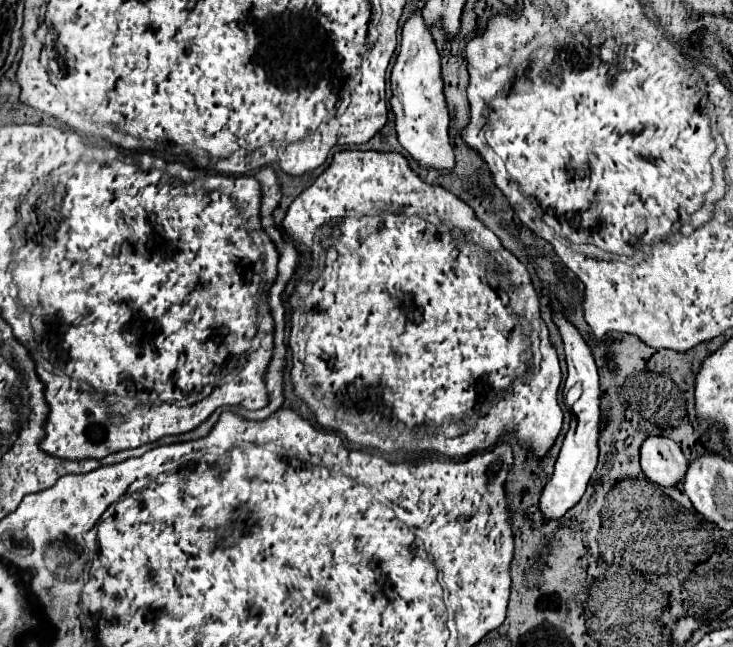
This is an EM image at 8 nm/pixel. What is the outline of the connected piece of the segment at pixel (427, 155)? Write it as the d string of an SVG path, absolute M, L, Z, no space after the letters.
M421 10L403 24L401 48L391 70L391 106L395 112L395 128L401 146L423 166L445 170L453 168L453 148L449 144L449 112L443 98L443 80L439 68L439 52L427 26L423 24Z

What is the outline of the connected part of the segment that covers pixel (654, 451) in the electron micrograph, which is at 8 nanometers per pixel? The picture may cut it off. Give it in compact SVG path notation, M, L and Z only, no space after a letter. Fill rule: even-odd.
M649 436L641 444L641 470L651 482L675 486L683 480L687 458L677 442L667 436Z

